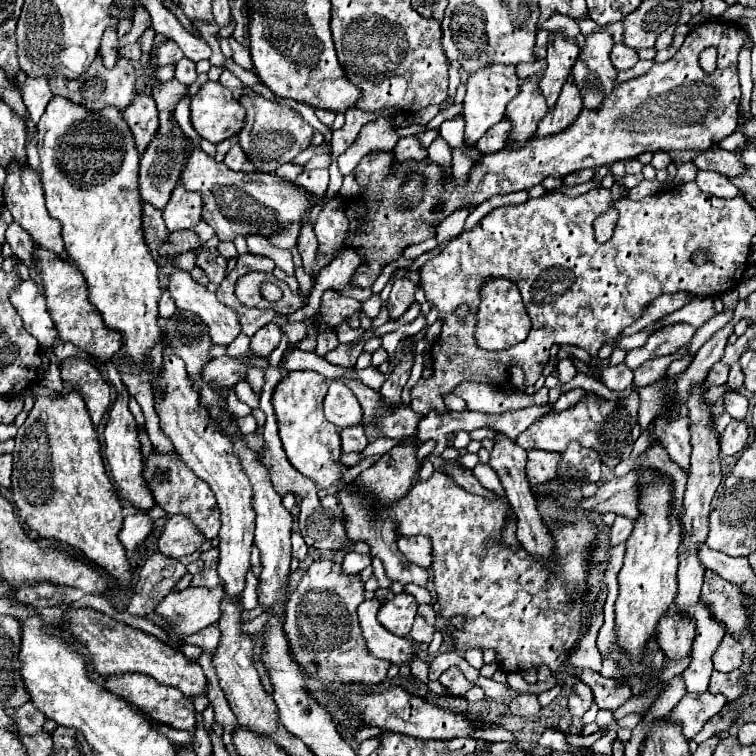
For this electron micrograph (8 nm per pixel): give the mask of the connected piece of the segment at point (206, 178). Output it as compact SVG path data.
M190 146L190 156L186 158L180 182L188 190L202 194L202 220L214 228L220 240L234 240L236 236L246 234L270 236L288 222L300 222L304 212L308 212L308 206L318 202L318 198L304 188L292 186L274 174L244 174L228 170L224 162L216 162L194 146Z

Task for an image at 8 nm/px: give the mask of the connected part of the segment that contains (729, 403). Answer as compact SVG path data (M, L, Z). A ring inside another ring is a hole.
M728 390L724 396L726 412L732 416L732 420L744 420L748 414L748 400L736 390Z

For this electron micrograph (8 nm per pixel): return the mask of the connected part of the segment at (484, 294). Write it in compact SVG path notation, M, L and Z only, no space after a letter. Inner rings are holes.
M488 278L488 282L484 282L484 286L480 288L480 306L474 332L476 344L484 350L504 350L528 338L528 330L530 318L526 314L516 284L512 284L508 278Z

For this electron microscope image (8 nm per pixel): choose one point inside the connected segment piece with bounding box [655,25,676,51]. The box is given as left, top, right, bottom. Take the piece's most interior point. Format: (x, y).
(664, 39)

